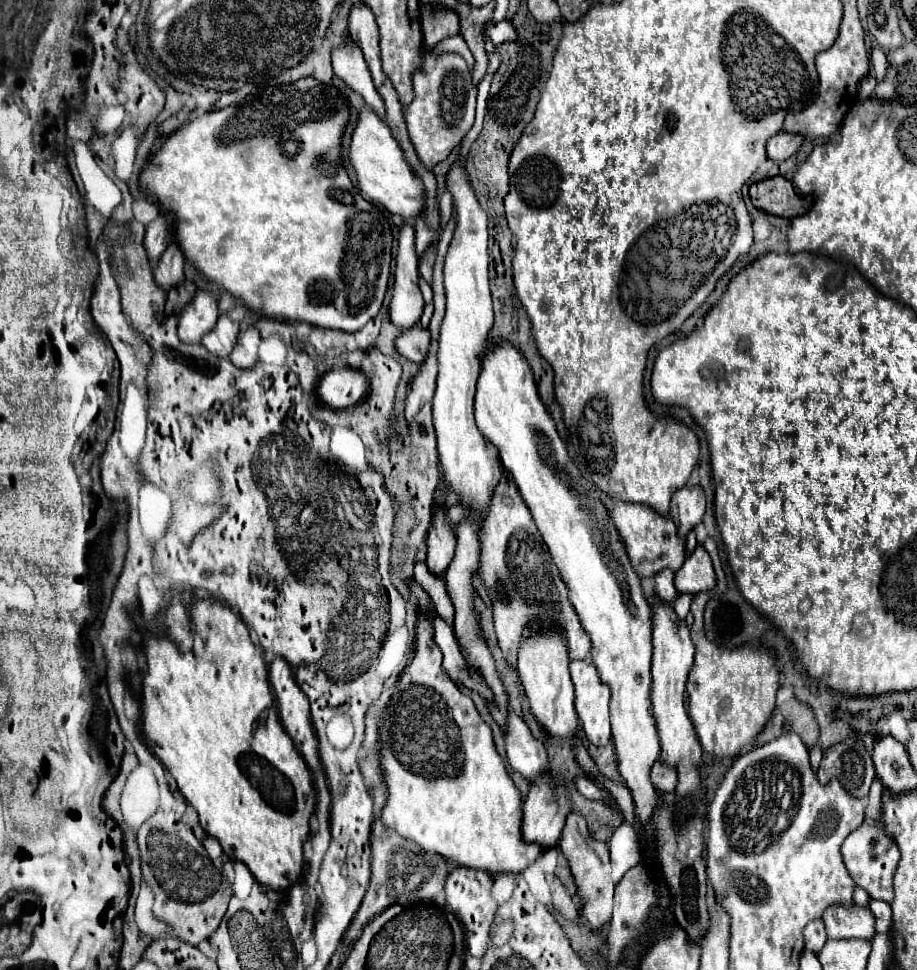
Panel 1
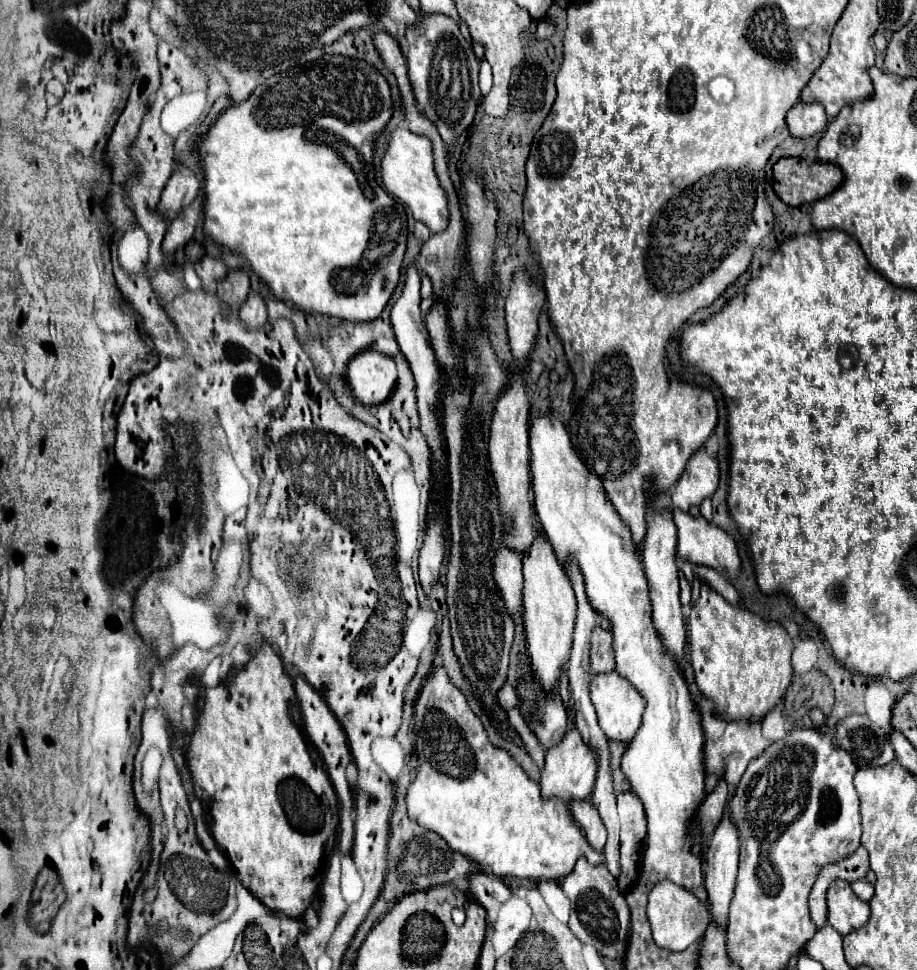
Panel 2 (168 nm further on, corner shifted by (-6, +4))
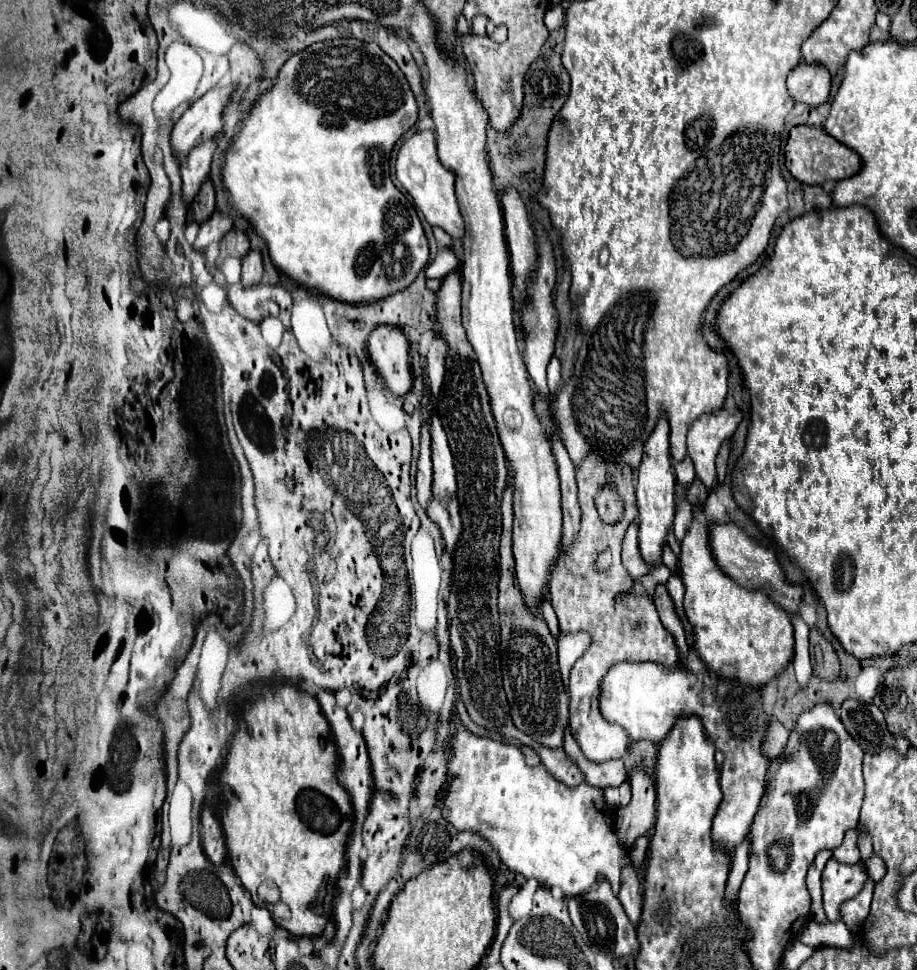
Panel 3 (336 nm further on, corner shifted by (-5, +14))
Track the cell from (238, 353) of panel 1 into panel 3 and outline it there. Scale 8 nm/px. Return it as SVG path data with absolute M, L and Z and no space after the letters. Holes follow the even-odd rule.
M251 250L243 258L243 270L241 270L241 284L245 288L257 286L263 280L263 262L261 262L261 252Z

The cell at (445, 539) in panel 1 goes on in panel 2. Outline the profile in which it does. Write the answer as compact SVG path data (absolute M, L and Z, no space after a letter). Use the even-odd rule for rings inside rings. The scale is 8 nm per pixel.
M500 548L496 554L496 582L508 614L516 620L522 616L522 554L510 548Z

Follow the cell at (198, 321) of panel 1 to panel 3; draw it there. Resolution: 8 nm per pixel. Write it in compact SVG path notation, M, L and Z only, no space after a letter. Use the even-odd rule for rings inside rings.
M215 212L207 222L201 224L199 236L197 236L193 248L205 252L213 242L219 244L223 240L223 236L227 232L231 232L231 226L233 226L233 220L231 218L225 218L225 216L221 216L221 214Z

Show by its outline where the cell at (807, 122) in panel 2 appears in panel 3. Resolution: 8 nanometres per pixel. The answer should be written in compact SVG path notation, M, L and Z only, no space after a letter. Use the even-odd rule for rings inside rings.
M803 62L787 78L787 88L797 104L807 104L817 108L829 98L831 76L825 68L809 66Z

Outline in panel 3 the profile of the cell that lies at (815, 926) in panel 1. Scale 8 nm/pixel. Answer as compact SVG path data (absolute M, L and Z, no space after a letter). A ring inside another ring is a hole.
M849 830L843 844L833 850L833 858L843 862L843 864L857 864L861 860L859 856L859 846L857 846L857 830Z

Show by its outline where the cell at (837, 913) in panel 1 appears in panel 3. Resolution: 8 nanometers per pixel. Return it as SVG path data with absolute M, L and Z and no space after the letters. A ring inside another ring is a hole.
M827 860L823 870L823 906L829 922L841 920L841 904L857 896L867 880L867 874L859 864L841 864L837 860Z

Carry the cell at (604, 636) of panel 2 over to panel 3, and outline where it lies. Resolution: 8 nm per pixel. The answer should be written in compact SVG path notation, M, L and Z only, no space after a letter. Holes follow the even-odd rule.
M587 458L577 468L577 486L579 486L579 504L581 504L581 532L577 534L577 540L571 544L569 552L565 552L565 548L561 550L559 566L555 566L555 572L551 572L551 604L559 618L561 632L565 634L587 632L591 638L587 652L571 668L569 728L573 738L581 746L583 756L595 764L601 764L607 760L623 758L623 754L627 752L627 744L631 740L627 732L619 728L619 724L609 724L607 720L603 720L599 712L597 698L599 698L601 678L617 662L649 660L663 666L677 666L679 658L677 658L675 640L661 624L657 608L651 598L629 596L621 602L615 602L615 596L629 592L633 584L631 576L621 564L621 542L625 530L637 518L635 484L633 484L631 470L627 466L619 466L619 464L613 466L613 464L603 464L597 458ZM607 466L613 468L611 474L607 474ZM607 480L613 482L619 498L625 502L625 514L617 524L603 522L595 508L595 496L607 486ZM605 550L611 550L613 562L607 570L595 570L595 560Z

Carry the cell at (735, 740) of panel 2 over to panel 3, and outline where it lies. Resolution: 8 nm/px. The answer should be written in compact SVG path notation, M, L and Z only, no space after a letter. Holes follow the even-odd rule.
M769 718L769 726L763 738L763 756L769 758L779 756L787 744L787 738L789 738L789 730L777 718Z

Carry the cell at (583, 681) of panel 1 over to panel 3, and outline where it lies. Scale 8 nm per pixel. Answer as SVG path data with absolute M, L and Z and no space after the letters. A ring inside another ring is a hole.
M655 662L615 664L601 680L599 710L607 722L619 724L633 740L651 742L663 740L679 714L697 714L703 720L707 736L715 740L715 746L725 754L719 778L723 800L713 818L713 844L715 848L731 854L743 842L763 796L767 758L759 752L759 744L763 740L769 714L765 714L759 704L761 690L709 676L713 674L707 670L699 674L681 666L665 670Z

